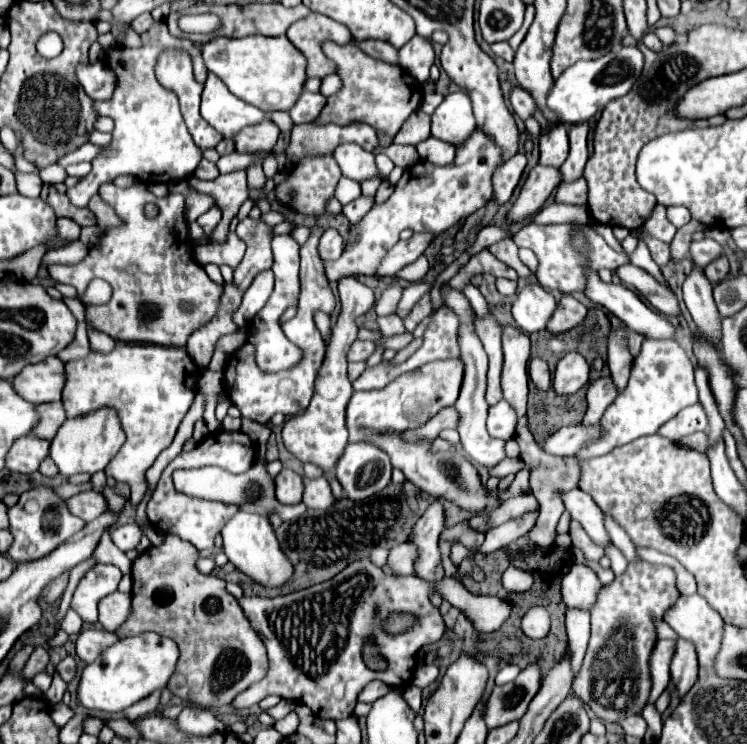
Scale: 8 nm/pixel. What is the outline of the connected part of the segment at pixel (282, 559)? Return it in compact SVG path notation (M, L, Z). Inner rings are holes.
M238 512L224 528L222 528L222 538L224 538L224 552L228 560L246 576L250 576L258 586L262 588L280 588L284 586L292 574L294 566L292 562L284 556L280 550L280 544L274 536L274 530L264 516L256 516L250 512Z

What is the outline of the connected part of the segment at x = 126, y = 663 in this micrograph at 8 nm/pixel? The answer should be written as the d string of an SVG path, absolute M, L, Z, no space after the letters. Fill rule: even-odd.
M142 632L124 640L118 640L114 646L106 648L100 658L88 664L80 678L78 698L90 712L124 712L144 696L152 694L154 690L166 688L174 666L178 660L176 642L156 634L156 632Z

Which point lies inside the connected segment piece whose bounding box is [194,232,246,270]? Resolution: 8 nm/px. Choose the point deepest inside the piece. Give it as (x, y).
(230, 252)

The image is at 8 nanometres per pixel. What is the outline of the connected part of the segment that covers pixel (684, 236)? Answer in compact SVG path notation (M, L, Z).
M690 220L688 224L684 224L684 228L680 228L670 244L670 250L672 250L672 258L680 260L680 258L686 258L688 256L688 248L690 248L690 242L692 242L692 234L696 230L704 230L706 226L698 220Z

